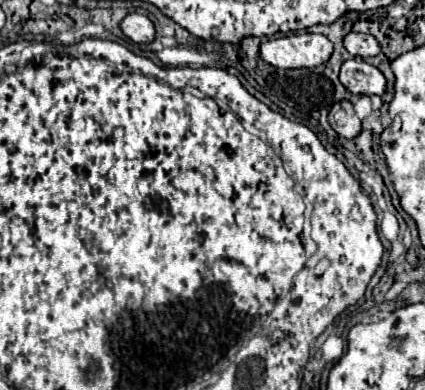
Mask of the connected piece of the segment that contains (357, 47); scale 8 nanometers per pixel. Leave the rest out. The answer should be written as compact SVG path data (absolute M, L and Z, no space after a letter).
M352 32L352 34L348 34L348 38L344 38L344 48L352 56L362 56L362 58L376 56L380 52L378 40L374 36L370 36L370 34L358 34L358 32Z

